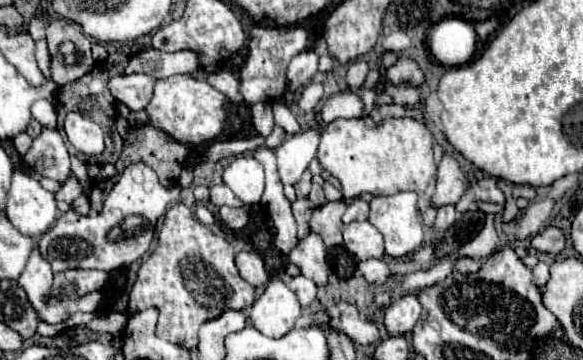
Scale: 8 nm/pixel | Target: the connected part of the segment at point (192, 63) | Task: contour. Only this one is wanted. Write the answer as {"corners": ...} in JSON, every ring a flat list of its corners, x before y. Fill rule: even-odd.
{"corners":[[143,48,129,60,125,74,149,74,153,78,167,78,173,74,195,72,199,68,197,54,191,50,181,52,161,52,155,48]]}

